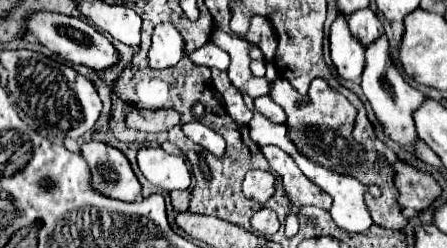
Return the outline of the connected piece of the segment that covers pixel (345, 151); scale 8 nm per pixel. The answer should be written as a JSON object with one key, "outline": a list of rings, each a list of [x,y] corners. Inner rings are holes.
{"outline":[[[277,78],[271,88],[271,98],[285,110],[287,114],[287,136],[295,142],[295,146],[311,158],[313,162],[327,166],[339,174],[353,176],[361,184],[371,186],[375,184],[381,190],[379,198],[365,198],[369,214],[373,222],[377,222],[383,228],[393,228],[393,230],[403,230],[409,224],[409,218],[401,214],[399,202],[397,202],[397,186],[395,186],[395,170],[389,166],[385,156],[379,156],[377,152],[367,152],[363,150],[361,144],[357,144],[351,136],[353,122],[355,122],[355,108],[349,104],[349,100],[333,90],[323,78],[317,78],[311,82],[309,88],[309,104],[299,106],[299,92],[285,82],[283,78]]]}

